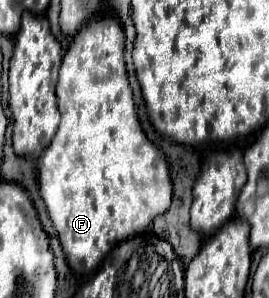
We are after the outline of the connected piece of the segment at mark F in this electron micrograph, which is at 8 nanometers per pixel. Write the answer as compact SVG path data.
M95 17L73 35L63 55L57 83L61 123L51 143L37 159L39 191L57 229L63 253L69 267L83 275L95 273L115 243L143 233L151 225L151 219L165 213L171 205L171 165L165 153L145 137L139 125L133 93L127 81L123 49L125 33L117 17Z

